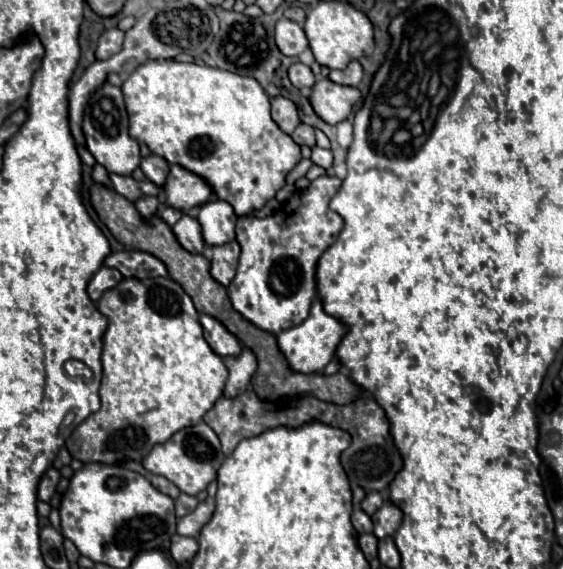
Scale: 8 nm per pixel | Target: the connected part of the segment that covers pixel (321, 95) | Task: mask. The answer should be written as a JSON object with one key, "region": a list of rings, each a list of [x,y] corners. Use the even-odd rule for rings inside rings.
{"region":[[[320,79],[314,85],[310,103],[314,111],[328,123],[336,125],[352,115],[354,105],[360,101],[360,91],[356,87],[336,85],[330,79]]]}

